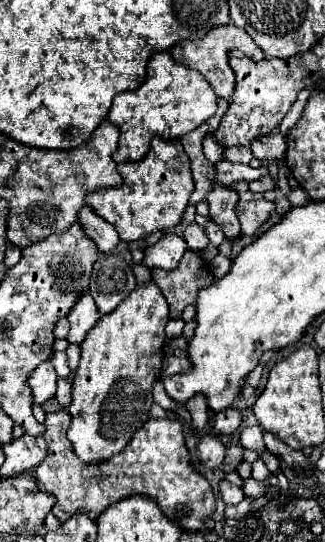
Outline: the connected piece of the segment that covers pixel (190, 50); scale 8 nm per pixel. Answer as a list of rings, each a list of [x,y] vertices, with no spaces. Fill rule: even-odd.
[[[233,24],[217,26],[215,30],[211,30],[201,40],[183,40],[183,42],[179,42],[179,44],[175,44],[171,48],[171,54],[173,54],[175,62],[181,62],[183,66],[201,72],[209,80],[209,84],[213,86],[215,94],[221,96],[221,98],[225,98],[225,100],[229,100],[231,94],[233,94],[233,90],[235,90],[235,74],[233,74],[231,66],[229,66],[229,52],[235,50],[235,48],[241,50],[245,56],[253,58],[255,62],[261,62],[265,58],[263,50],[253,42],[253,38],[245,30],[241,30],[241,28],[233,26]]]

